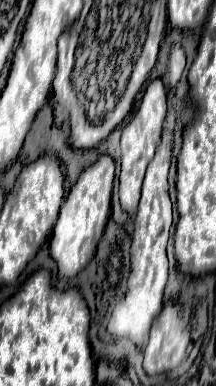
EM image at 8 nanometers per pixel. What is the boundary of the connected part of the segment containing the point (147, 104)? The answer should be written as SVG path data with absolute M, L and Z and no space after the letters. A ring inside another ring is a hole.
M155 78L145 94L143 100L139 102L139 106L135 108L133 118L127 122L123 136L121 136L121 174L119 174L119 198L121 198L121 208L129 214L135 216L137 214L137 204L141 198L141 184L143 184L143 176L145 170L149 166L149 162L155 156L155 150L159 146L159 138L161 138L161 130L163 130L163 122L167 116L167 88L163 84L161 78Z

